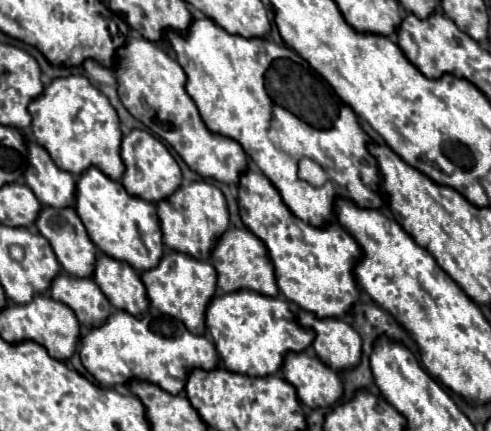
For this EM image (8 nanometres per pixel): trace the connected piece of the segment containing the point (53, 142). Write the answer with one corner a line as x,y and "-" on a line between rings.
83,75
59,77
51,81
51,85
45,87
45,91
29,105
29,113
33,117
31,131
37,145
41,145
63,171
81,175
89,167
97,167
113,181
123,177
125,169
119,157
123,133
117,111

